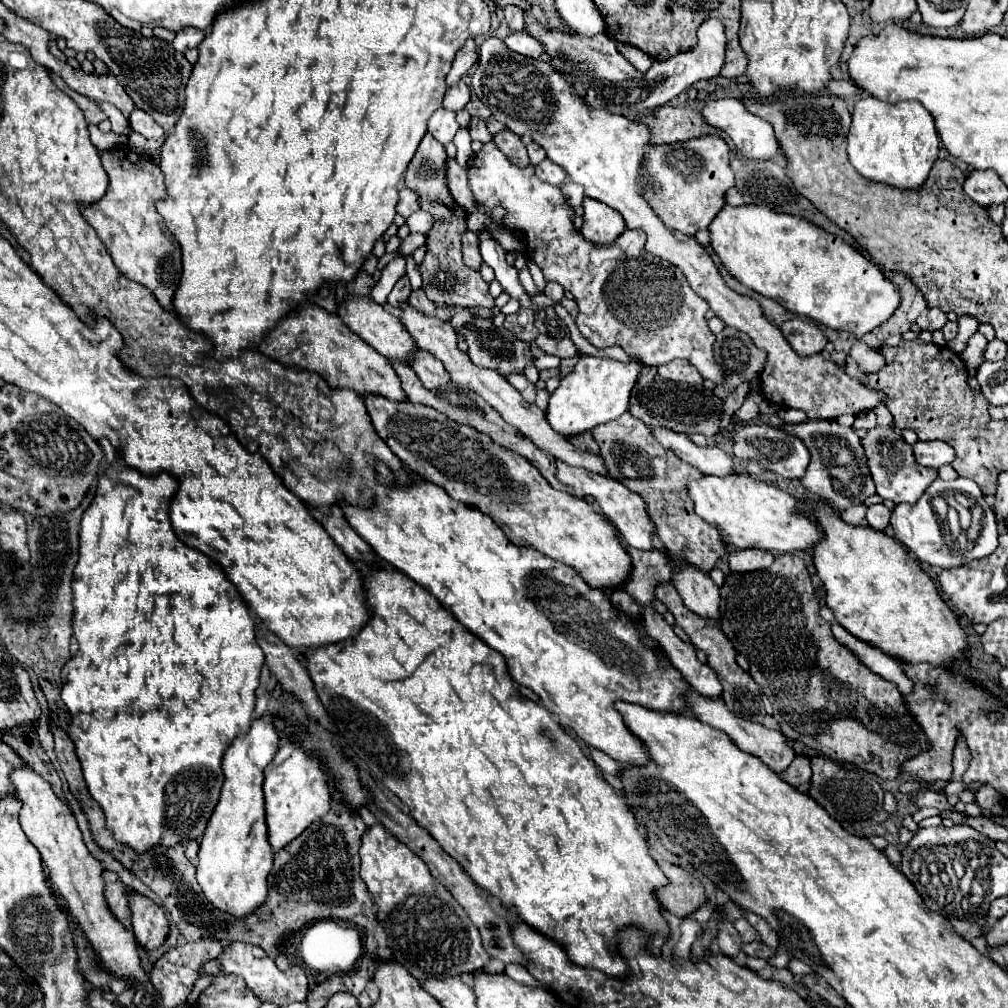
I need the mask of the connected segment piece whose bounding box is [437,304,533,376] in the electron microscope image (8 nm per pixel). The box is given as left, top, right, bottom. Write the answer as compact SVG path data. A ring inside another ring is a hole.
M437 304L437 318L441 318L443 322L449 322L455 332L467 342L467 356L471 358L473 364L483 366L483 368L491 368L495 372L499 372L501 376L507 376L511 372L523 372L525 364L533 360L533 354L529 350L529 344L515 338L509 330L505 328L497 328L493 324L491 318L481 318L477 314L473 314L469 308L465 306L455 306L455 304Z

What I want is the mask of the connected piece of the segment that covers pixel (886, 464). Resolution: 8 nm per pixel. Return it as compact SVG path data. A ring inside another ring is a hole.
M875 426L867 430L867 434L861 438L861 444L865 450L871 478L877 486L877 494L883 500L893 500L895 504L901 502L915 504L921 498L921 494L929 488L929 484L937 478L935 468L925 468L915 462L911 446L903 440L901 432L897 432L893 426Z

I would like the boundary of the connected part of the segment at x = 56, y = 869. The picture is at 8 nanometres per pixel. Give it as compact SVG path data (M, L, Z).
M23 764L21 768L13 770L9 774L9 780L15 786L15 796L23 802L23 808L19 812L21 828L33 842L33 846L39 850L41 860L49 870L49 880L53 882L61 898L65 898L67 912L75 918L75 922L79 924L79 928L85 932L87 940L99 954L101 966L115 976L127 976L135 982L143 982L147 986L147 994L153 998L155 1004L155 990L151 988L147 972L141 966L141 958L135 950L137 942L133 938L133 932L125 930L107 908L107 902L103 898L105 882L101 878L103 866L89 854L73 812L61 798L55 796L51 784L43 780L29 764Z

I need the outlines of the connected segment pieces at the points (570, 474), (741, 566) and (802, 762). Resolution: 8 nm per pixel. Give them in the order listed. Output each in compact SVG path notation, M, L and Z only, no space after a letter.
M555 460L555 466L557 466L557 480L563 482L563 484L569 484L577 494L593 496L593 500L599 504L601 514L621 532L623 540L629 546L639 548L639 550L649 550L651 548L651 532L655 530L655 524L651 522L651 518L647 514L647 508L645 508L645 502L639 494L631 492L629 488L625 488L617 480L611 480L611 478L601 476L601 474L587 472L583 468L573 468L573 466L569 466L561 460Z
M733 550L729 552L729 568L733 572L751 572L771 566L775 556L769 550Z
M797 754L795 760L789 764L787 772L781 774L781 778L789 784L793 784L795 788L803 788L805 784L809 784L811 780L811 764L809 758L803 754Z

